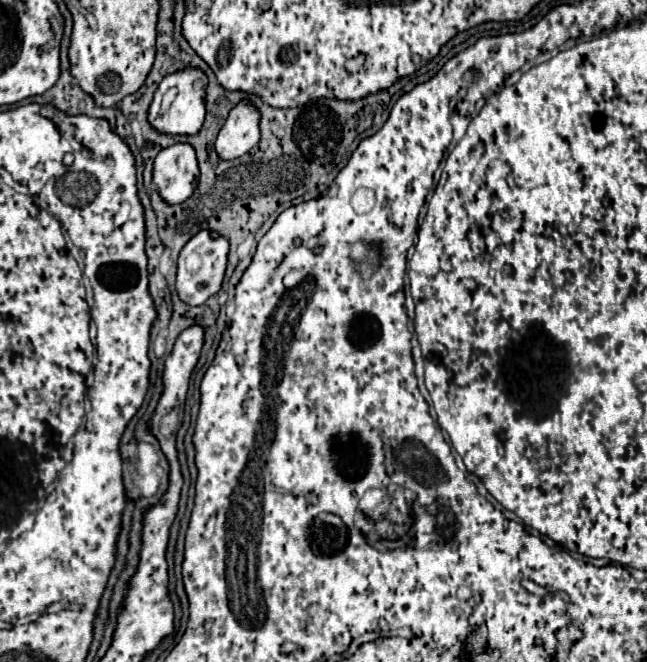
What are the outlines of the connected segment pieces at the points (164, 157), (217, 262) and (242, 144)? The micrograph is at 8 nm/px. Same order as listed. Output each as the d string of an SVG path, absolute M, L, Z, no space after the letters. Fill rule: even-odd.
M174 143L158 153L152 181L156 183L160 197L174 205L186 201L194 193L198 175L200 167L194 147L190 143Z
M198 231L180 251L178 255L178 279L176 289L184 303L188 305L202 305L208 297L220 291L222 279L226 273L230 243L224 237L212 237L212 231Z
M242 99L232 107L226 123L216 137L216 153L220 159L230 161L248 153L260 141L260 111Z

